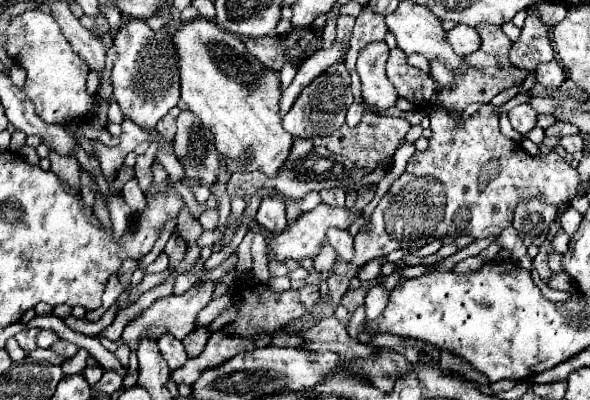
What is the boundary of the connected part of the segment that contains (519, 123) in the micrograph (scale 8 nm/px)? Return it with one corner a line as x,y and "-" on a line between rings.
522,104
522,106
516,106
508,112
508,118
510,118
510,124
516,132
520,134
528,134
534,126
536,126
536,110
528,104

